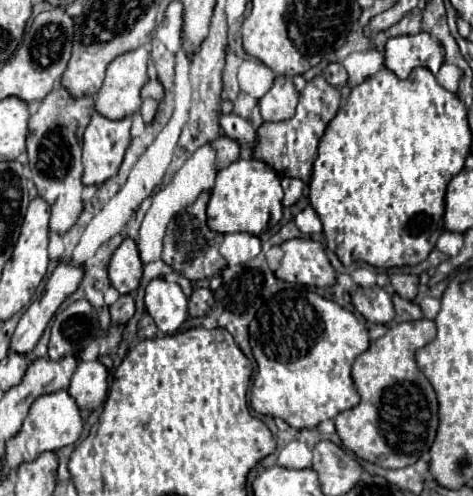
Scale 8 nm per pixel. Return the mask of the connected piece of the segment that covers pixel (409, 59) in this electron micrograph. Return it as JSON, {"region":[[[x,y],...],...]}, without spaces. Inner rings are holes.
{"region":[[[429,33],[399,35],[385,45],[385,67],[391,69],[399,79],[409,77],[415,67],[427,67],[437,73],[443,63],[443,47]]]}

